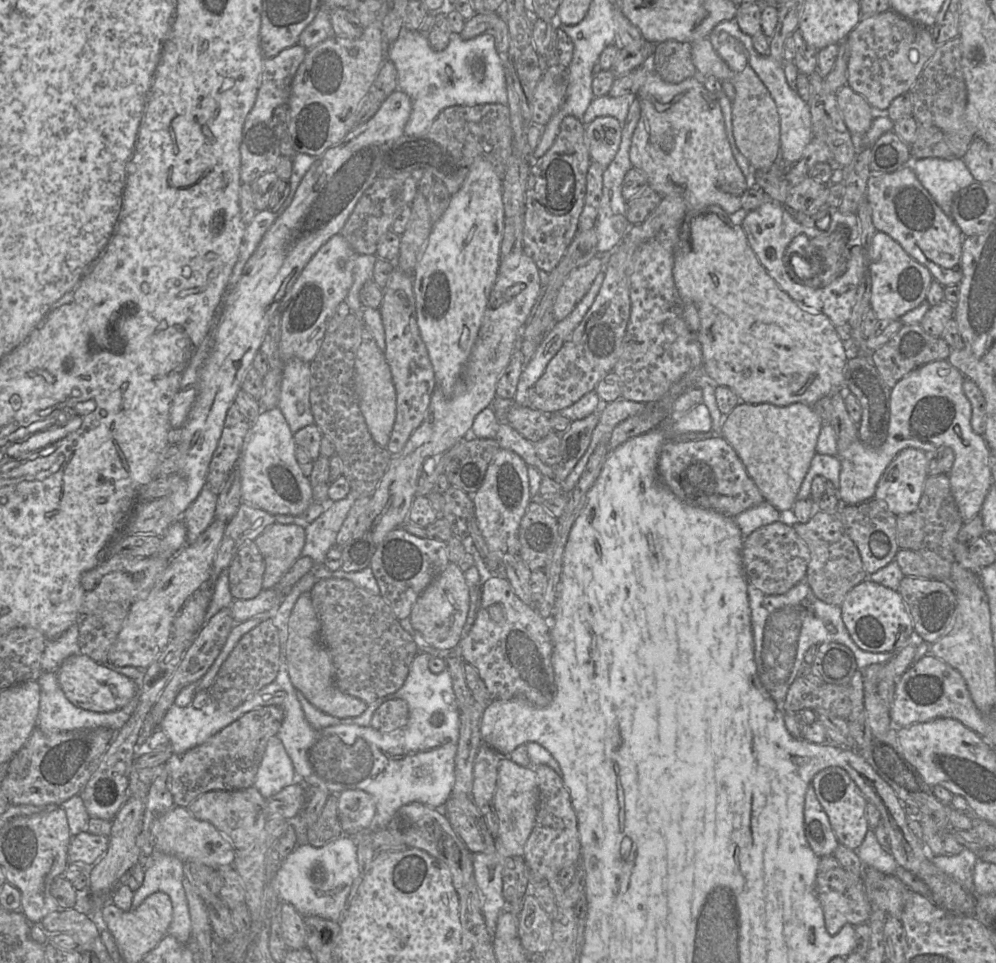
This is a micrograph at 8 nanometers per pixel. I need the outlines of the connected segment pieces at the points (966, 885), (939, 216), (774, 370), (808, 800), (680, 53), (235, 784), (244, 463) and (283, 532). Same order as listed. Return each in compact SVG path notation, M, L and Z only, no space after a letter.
M968 848L956 855L943 854L931 858L937 868L970 893L974 893L973 871L978 860L977 853Z
M904 165L902 168L891 173L871 174L867 181L866 200L868 201L871 207L872 221L878 232L884 232L888 234L891 238L893 238L895 241L897 241L912 258L914 258L920 264L924 265L930 271L934 280L939 282L942 286L946 287L950 285L958 285L960 283L963 276L961 268L961 255L962 244L965 237L958 225L952 219L952 217L946 215L943 212L943 210L937 205L937 203L931 197L929 192L922 186L910 165Z
M710 206L706 209L703 209L702 212L692 212L692 213L699 213L698 215L694 216L688 224L688 240L684 243L681 243L679 248L676 251L675 254L675 260L674 260L674 266L673 266L673 279L675 286L677 288L677 291L682 299L683 302L690 302L695 305L698 311L698 316L699 316L699 328L696 332L696 336L698 338L698 341L700 342L701 345L701 350L702 350L702 366L706 374L706 379L708 381L711 381L715 386L726 386L730 388L740 399L741 403L746 403L746 404L772 404L774 406L779 406L779 407L784 407L788 406L794 403L802 403L802 404L807 404L807 405L812 405L815 403L817 400L819 400L822 397L825 396L830 396L836 391L842 391L843 386L844 386L844 377L843 377L843 369L844 366L847 362L847 359L851 355L851 352L849 350L848 344L843 342L840 337L838 336L836 332L836 327L833 325L833 323L830 321L830 319L824 315L821 314L815 310L810 310L807 309L807 307L804 307L803 305L797 303L794 301L786 292L784 292L778 284L774 281L774 279L768 274L764 266L761 264L759 261L757 255L751 248L749 241L747 239L747 236L740 225L734 225L729 221L728 214L726 214L720 207L718 206Z
M812 783L805 794L804 832L810 848L819 858L833 855L840 844L825 810L816 798Z
M666 40L655 44L649 65L664 81L672 84L697 75L688 42Z
M264 706L245 713L240 718L211 736L203 744L183 754L173 754L164 764L167 787L176 806L188 807L198 796L209 791L242 790L254 786L254 780L269 739L276 736L284 719L280 706Z
M278 408L261 410L256 420L251 423L236 465L236 470L240 474L242 503L257 507L272 515L302 516L306 512L313 501L311 485L296 460L297 444L293 436L285 417Z
M273 523L255 538L254 543L265 563L262 589L271 589L301 556L305 528L296 524Z

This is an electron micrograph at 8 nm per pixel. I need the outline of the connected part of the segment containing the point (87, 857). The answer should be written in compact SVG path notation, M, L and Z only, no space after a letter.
M87 831L73 836L68 847L68 864L95 865L107 851L109 838L103 834L94 835Z

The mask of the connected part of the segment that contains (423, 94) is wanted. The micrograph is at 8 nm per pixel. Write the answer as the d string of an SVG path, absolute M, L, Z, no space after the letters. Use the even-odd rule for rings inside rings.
M405 30L387 47L386 57L396 66L398 89L408 94L412 100L412 112L404 128L406 135L425 132L438 114L450 106L508 103L505 71L491 33L483 33L468 40L462 39L460 35L452 35L444 50L435 51L425 34ZM475 59L483 60L485 64L482 79L477 79L473 74Z

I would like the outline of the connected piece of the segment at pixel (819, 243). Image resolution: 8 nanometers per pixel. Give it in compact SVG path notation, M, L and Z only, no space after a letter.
M838 228L827 236L815 238L800 234L787 247L785 262L792 255L806 259L812 264L815 275L805 283L814 287L827 286L847 268L851 253L848 240L849 231L845 228Z

